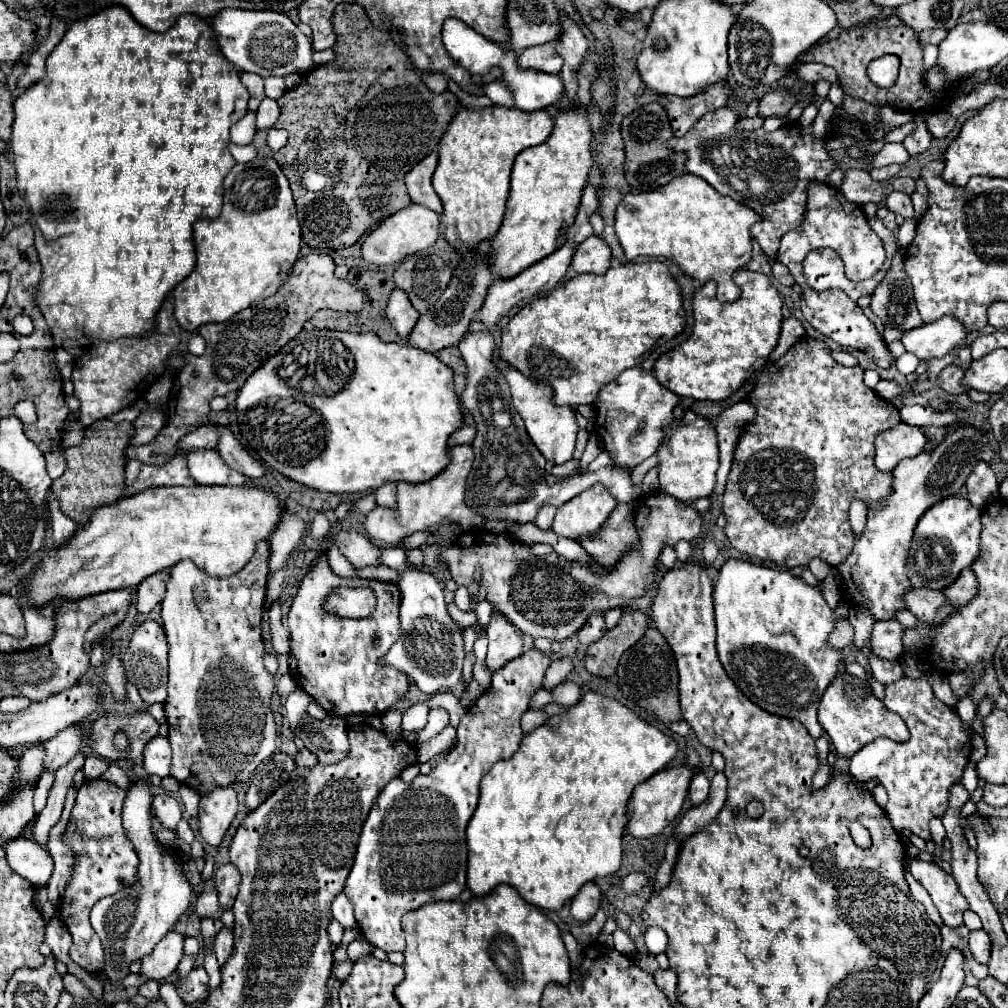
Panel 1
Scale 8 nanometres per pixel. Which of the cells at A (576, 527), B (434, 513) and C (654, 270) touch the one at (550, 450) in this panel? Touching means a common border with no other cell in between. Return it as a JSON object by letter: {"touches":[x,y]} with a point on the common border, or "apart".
{"A":"apart","B":"apart","C":{"touches":[542,382]}}

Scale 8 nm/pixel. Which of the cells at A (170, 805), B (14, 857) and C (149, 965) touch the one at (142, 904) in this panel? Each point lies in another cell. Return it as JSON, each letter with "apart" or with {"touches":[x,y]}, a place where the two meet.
{"A":{"touches":[152,802]},"B":"apart","C":{"touches":[156,944]}}

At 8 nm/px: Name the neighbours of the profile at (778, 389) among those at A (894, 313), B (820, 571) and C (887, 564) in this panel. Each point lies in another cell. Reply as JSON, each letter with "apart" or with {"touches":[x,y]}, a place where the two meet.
{"A":"apart","B":{"touches":[820,559]},"C":{"touches":[888,494]}}

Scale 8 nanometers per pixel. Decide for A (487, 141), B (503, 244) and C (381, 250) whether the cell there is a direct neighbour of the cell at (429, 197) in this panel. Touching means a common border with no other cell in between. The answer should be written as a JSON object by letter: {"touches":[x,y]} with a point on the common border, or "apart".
{"A":{"touches":[434,186]},"B":"apart","C":{"touches":[426,207]}}

